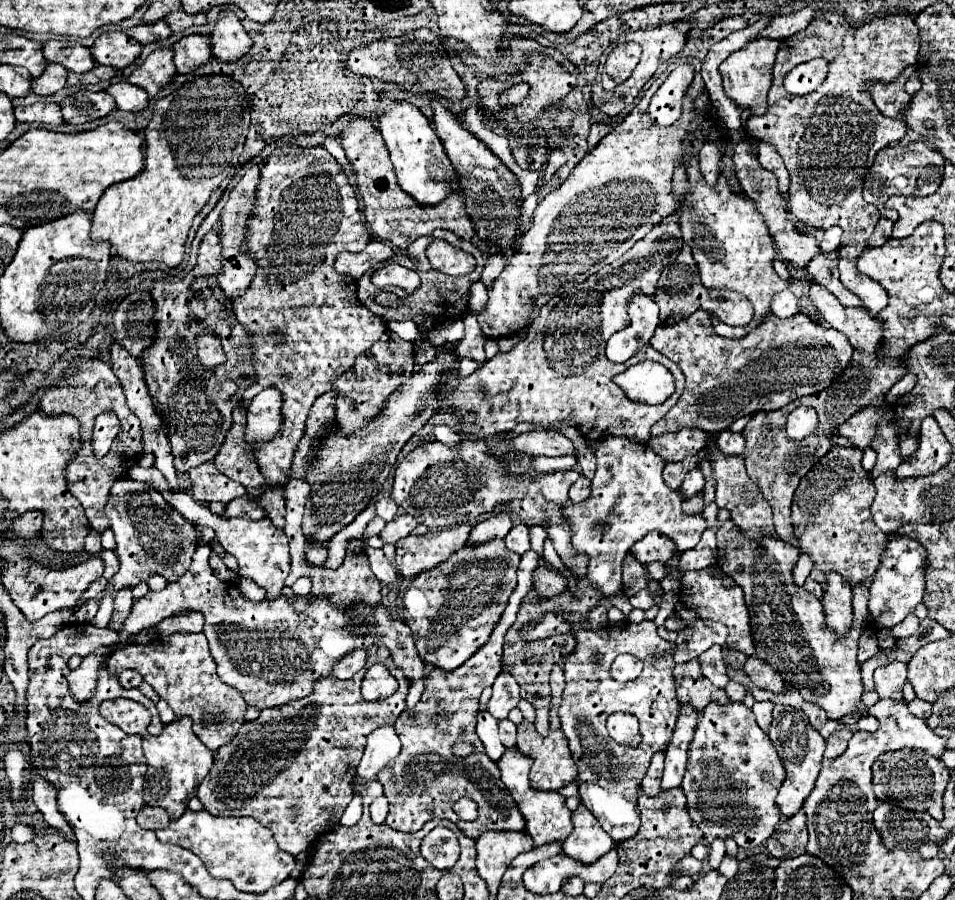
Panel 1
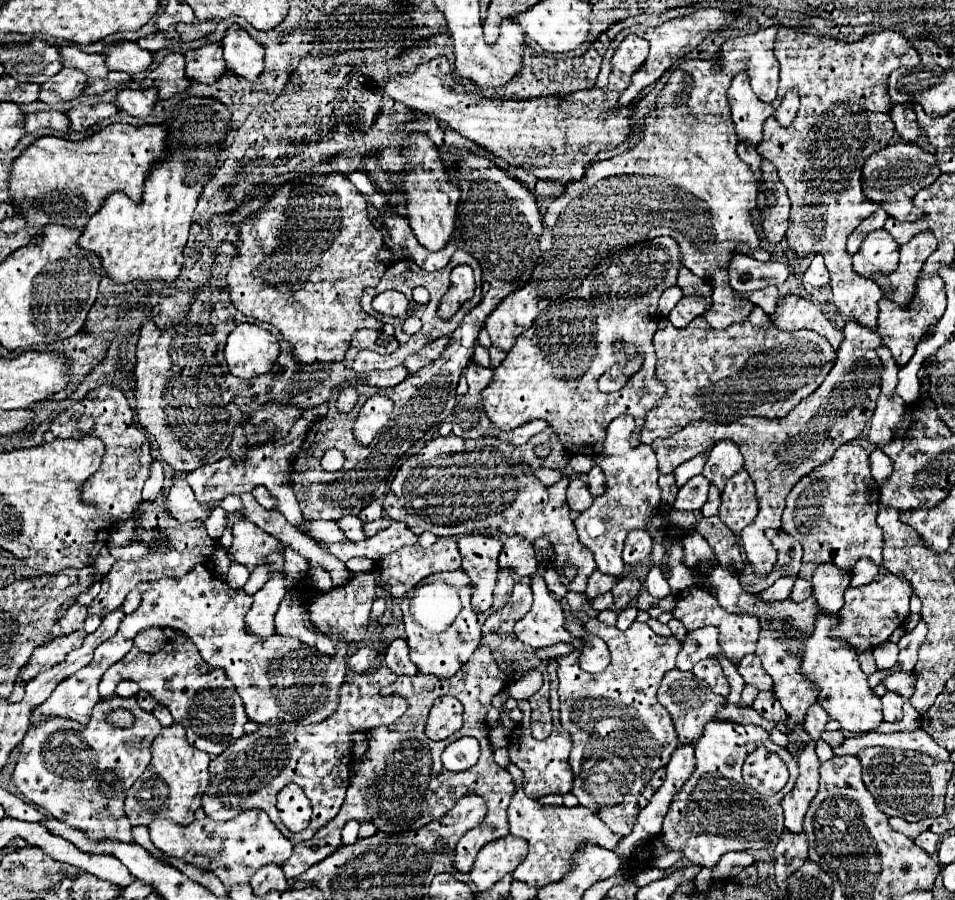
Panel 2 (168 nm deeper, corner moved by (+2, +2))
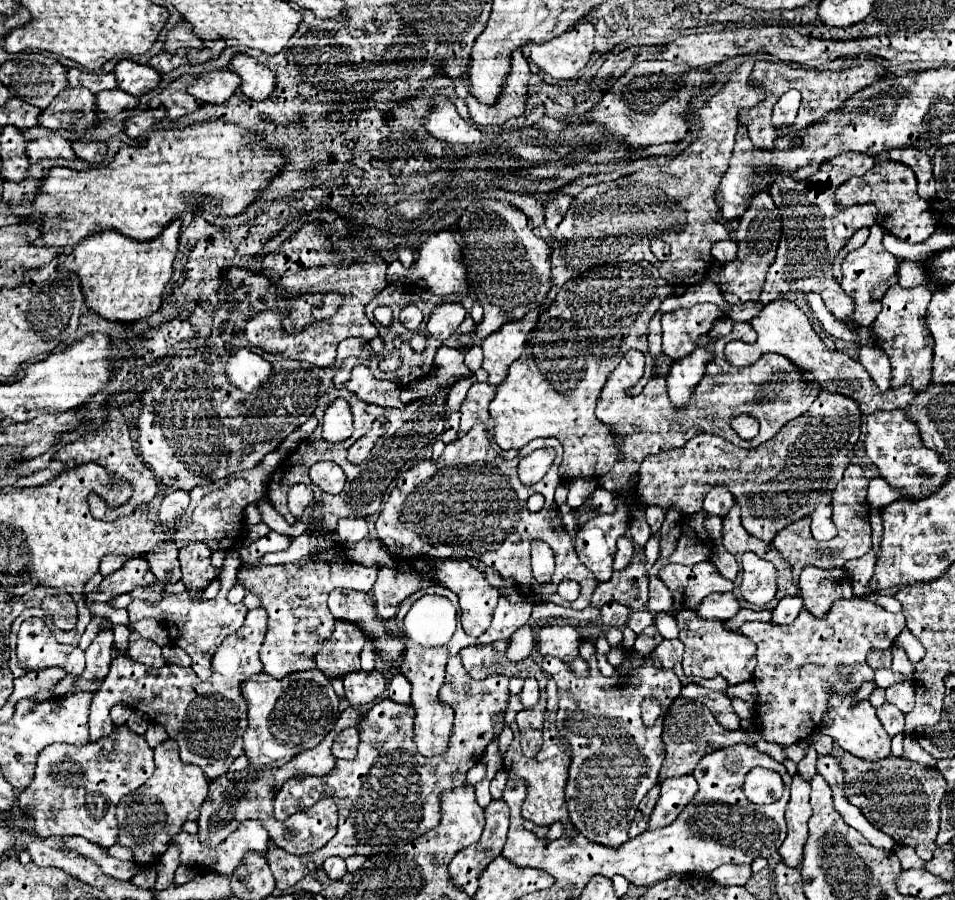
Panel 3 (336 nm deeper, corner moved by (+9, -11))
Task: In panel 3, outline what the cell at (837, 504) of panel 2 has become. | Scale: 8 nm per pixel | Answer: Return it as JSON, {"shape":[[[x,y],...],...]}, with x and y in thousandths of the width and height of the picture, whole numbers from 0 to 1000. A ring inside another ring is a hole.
{"shape":[[[890,516],[884,524],[884,531],[877,536],[877,540],[871,547],[871,578],[877,587],[877,593],[873,600],[867,602],[854,602],[848,593],[848,573],[842,573],[840,578],[834,578],[825,582],[819,591],[813,593],[808,604],[825,620],[829,636],[831,636],[831,649],[836,649],[836,640],[840,631],[844,629],[857,629],[863,633],[873,633],[873,631],[884,631],[884,627],[892,620],[903,620],[913,611],[913,600],[911,600],[911,562],[907,558],[907,542],[909,542],[909,531],[905,529],[903,518]]]}

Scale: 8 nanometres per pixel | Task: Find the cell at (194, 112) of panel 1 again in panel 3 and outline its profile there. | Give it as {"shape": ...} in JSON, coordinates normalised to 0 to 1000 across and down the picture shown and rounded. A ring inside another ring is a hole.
{"shape":[[[182,242],[165,264],[145,269],[126,258],[111,256],[84,267],[65,291],[65,298],[84,307],[92,342],[113,356],[140,358],[159,351],[170,338],[170,324],[180,309],[180,291],[186,278],[191,244]]]}

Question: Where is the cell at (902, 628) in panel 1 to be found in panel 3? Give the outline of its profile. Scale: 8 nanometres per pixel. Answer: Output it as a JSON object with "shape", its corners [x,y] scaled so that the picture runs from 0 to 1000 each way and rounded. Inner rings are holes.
{"shape":[[[915,722],[909,727],[909,738],[913,742],[932,742],[934,738],[934,722]]]}

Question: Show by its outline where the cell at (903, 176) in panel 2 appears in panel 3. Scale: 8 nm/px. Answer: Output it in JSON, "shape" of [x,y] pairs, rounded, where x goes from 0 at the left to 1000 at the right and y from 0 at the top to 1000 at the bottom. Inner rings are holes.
{"shape":[[[924,178],[907,196],[890,198],[886,204],[882,204],[882,209],[875,213],[875,224],[884,229],[915,227],[919,231],[919,251],[928,253],[928,258],[936,260],[938,264],[957,271],[968,269],[980,256],[974,240],[974,227],[961,218],[959,207],[961,202],[957,200],[957,191],[953,191],[953,187],[936,178]]]}

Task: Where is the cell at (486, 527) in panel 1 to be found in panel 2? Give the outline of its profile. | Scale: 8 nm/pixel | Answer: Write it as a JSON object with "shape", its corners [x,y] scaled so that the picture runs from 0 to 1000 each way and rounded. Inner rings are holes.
{"shape":[[[485,594],[479,599],[481,614],[485,619],[483,632],[495,648],[493,672],[497,681],[508,681],[516,672],[516,652],[520,643],[520,621],[525,614],[523,594]]]}

